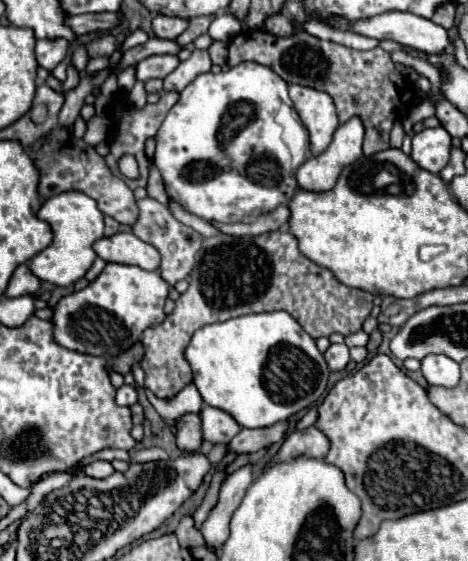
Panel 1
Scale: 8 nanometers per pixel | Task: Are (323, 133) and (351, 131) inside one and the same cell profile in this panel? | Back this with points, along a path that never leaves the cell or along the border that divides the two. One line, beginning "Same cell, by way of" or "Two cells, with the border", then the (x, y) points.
Two cells, with the border (309, 156), (318, 157), (329, 148), (333, 135), (340, 124)

